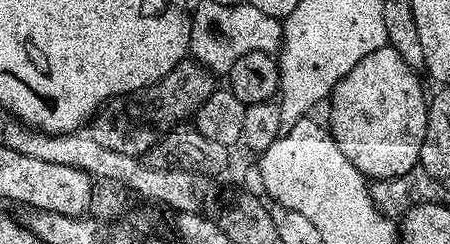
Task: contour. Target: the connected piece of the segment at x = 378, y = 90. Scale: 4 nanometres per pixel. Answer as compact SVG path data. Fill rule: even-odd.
M391 46L368 52L330 94L330 135L340 144L340 152L367 179L399 178L419 165L418 157L426 131L427 91L422 91L419 75Z

